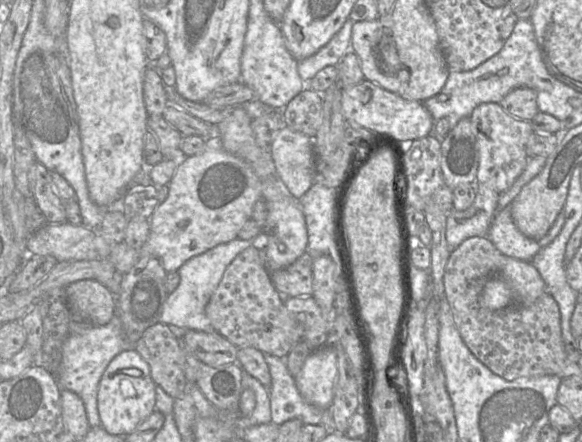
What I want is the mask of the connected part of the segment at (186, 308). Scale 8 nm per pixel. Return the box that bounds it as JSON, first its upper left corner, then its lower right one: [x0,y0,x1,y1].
[160,235,261,332]

